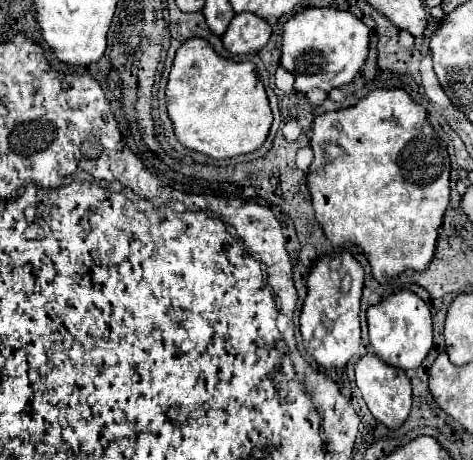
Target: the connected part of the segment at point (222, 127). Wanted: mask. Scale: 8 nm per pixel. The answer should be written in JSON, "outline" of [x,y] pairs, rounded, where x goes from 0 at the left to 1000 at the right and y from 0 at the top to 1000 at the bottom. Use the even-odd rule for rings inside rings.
{"outline":[[[410,80],[376,102],[359,172],[351,185],[351,207],[355,207],[355,250],[364,254],[372,298],[389,320],[406,328],[444,337],[452,346],[478,346],[541,328],[567,298],[575,272],[575,241],[558,185],[541,163],[541,141],[529,133],[486,133],[465,124],[436,85]]]}

